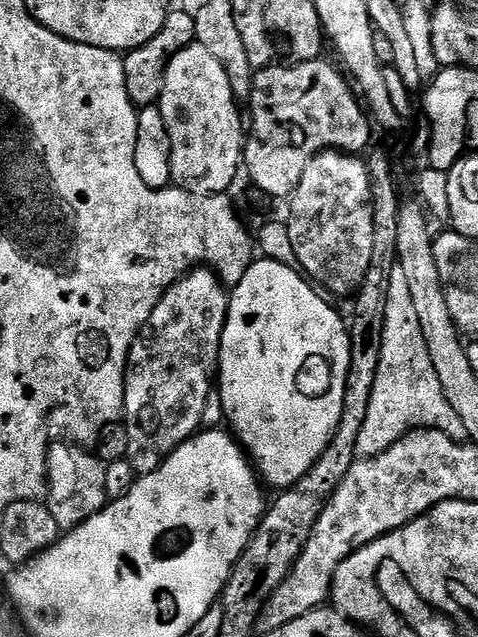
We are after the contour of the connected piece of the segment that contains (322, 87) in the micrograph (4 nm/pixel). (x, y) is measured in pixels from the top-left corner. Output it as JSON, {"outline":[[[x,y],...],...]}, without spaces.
{"outline":[[[326,61],[294,62],[289,64],[290,66],[271,64],[253,75],[254,83],[248,99],[248,130],[249,133],[250,130],[254,133],[254,138],[247,137],[244,142],[244,170],[245,173],[246,170],[250,173],[253,185],[261,190],[263,195],[270,197],[271,194],[274,198],[289,199],[300,184],[300,176],[304,174],[308,160],[324,150],[336,150],[347,156],[358,156],[371,145],[372,122],[363,103],[343,73],[340,70],[338,72]]]}

